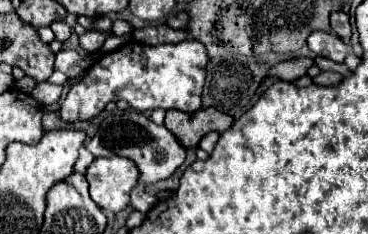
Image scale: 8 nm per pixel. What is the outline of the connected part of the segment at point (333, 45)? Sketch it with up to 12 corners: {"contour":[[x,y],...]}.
{"contour":[[312,32],[308,48],[334,62],[344,62],[352,46],[332,32]]}

